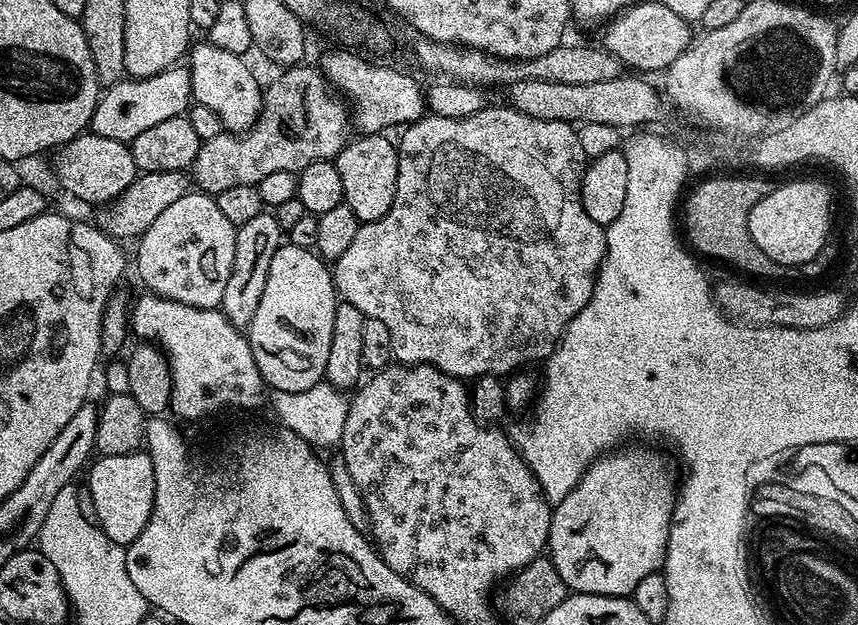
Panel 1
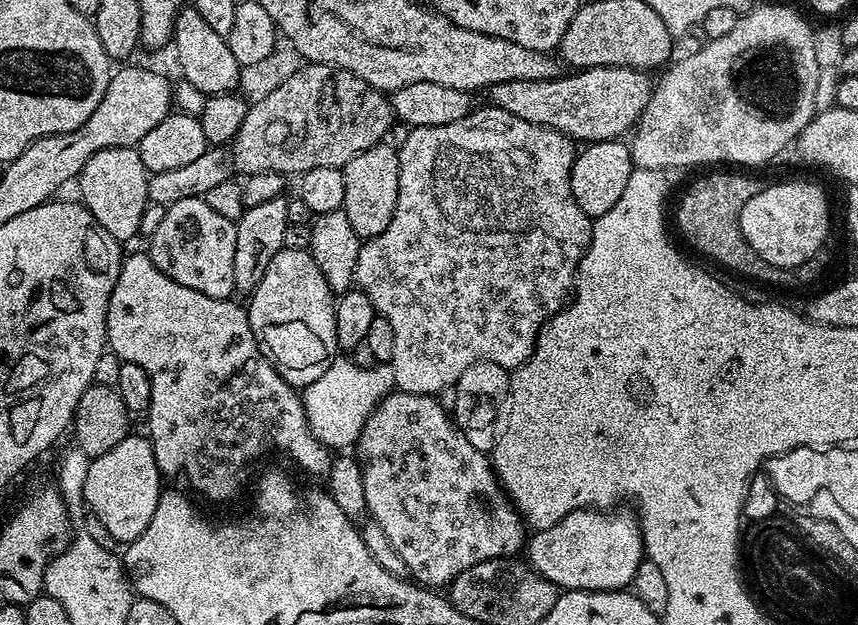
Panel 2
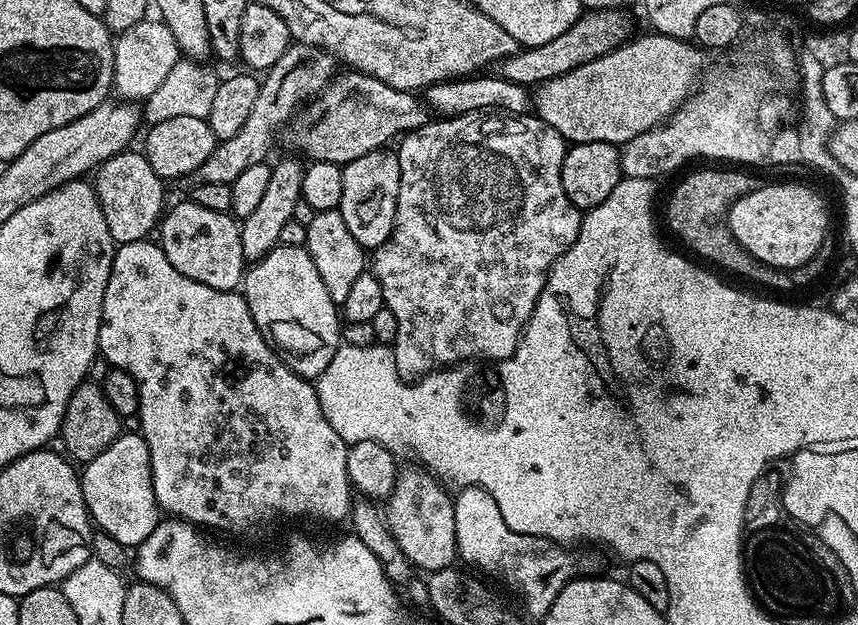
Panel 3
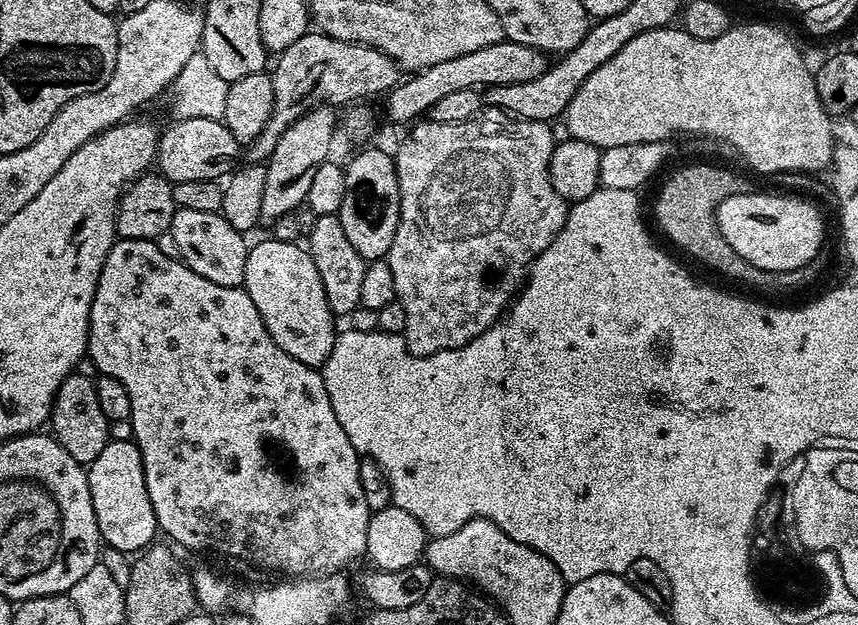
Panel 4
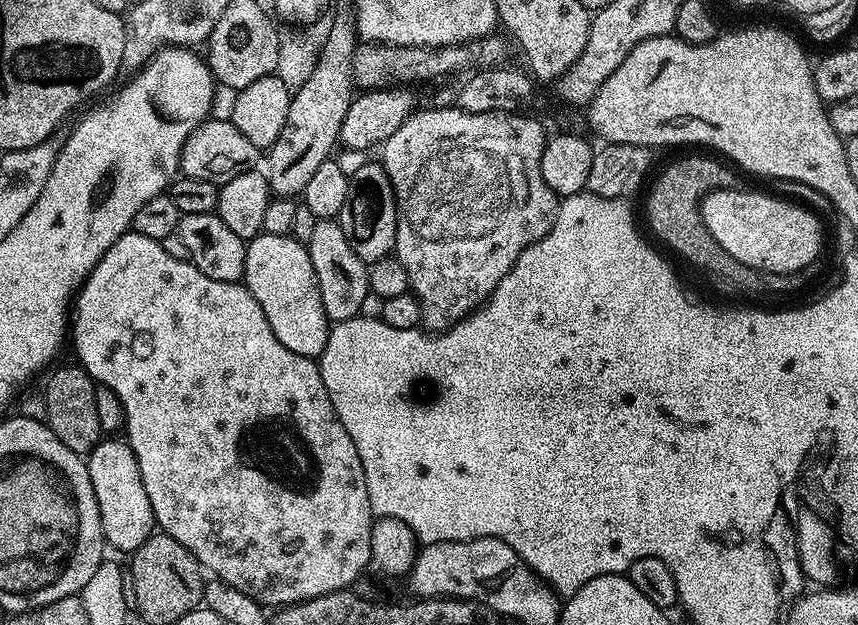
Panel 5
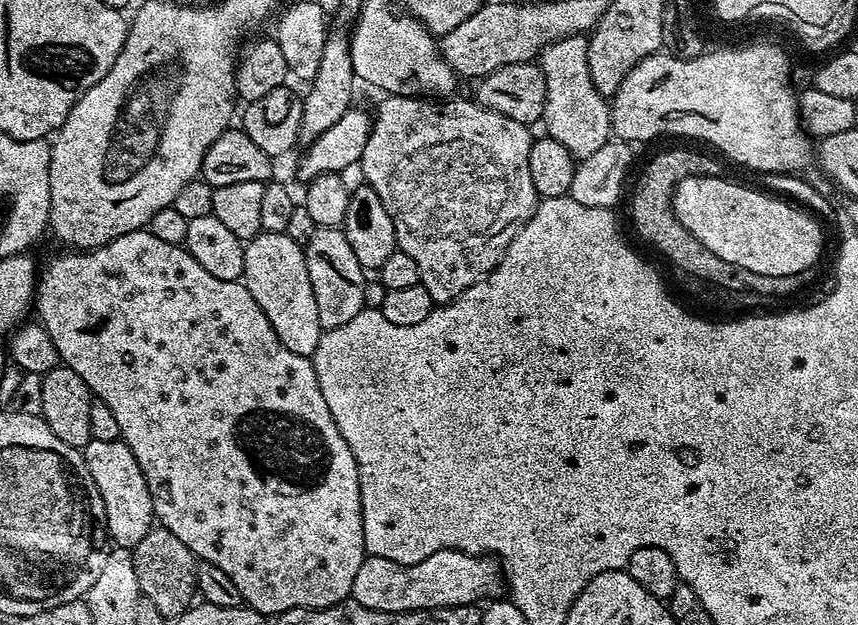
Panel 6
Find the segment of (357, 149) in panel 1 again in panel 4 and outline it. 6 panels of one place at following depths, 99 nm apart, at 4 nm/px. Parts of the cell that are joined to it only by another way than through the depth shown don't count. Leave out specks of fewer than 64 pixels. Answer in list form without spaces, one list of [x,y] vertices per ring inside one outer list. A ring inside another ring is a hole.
[[[372,146],[361,147],[364,149],[344,168],[346,198],[342,198],[338,215],[354,250],[364,261],[371,262],[385,259],[394,242],[400,221],[400,187],[393,153],[368,147]]]

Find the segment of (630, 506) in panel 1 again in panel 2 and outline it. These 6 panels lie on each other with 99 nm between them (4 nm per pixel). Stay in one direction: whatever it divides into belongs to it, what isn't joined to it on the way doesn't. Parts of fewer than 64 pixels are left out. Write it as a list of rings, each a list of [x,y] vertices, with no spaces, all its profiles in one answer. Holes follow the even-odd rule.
[[[575,508],[562,522],[549,528],[539,529],[536,536],[527,541],[526,560],[542,578],[554,582],[561,590],[587,590],[590,592],[610,592],[624,590],[634,578],[641,560],[645,559],[644,539],[640,533],[640,522],[635,515],[621,510],[597,510],[594,508]]]

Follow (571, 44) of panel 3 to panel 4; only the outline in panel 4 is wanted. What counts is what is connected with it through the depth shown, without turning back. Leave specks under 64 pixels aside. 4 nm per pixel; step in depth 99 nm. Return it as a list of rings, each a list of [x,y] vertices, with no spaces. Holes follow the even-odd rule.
[[[505,38],[494,42],[494,46],[474,50],[471,54],[461,54],[446,62],[434,62],[434,66],[401,79],[387,93],[383,101],[384,108],[394,123],[408,126],[417,118],[423,117],[440,99],[446,98],[446,94],[454,94],[457,90],[487,90],[494,86],[510,86],[514,82],[530,82],[533,78],[538,78],[538,74],[545,72],[549,63],[549,57],[542,50],[534,46],[522,46],[522,42]]]

